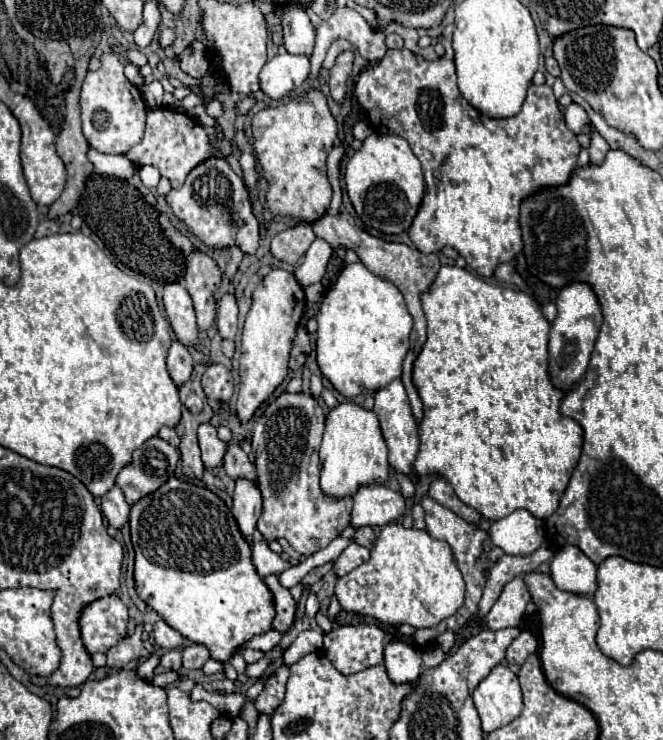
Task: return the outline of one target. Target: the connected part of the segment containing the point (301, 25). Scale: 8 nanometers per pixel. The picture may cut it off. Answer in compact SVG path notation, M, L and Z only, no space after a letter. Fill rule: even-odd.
M284 4L278 10L282 32L284 32L284 48L290 54L306 54L314 48L314 26L300 4Z

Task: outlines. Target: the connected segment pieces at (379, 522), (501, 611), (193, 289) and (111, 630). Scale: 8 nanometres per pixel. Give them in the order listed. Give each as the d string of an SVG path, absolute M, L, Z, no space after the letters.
M362 486L354 494L352 524L362 526L384 526L398 520L406 510L404 498L400 492L394 492L386 486Z
M522 578L510 580L486 616L488 628L518 626L528 602L530 602L530 592L528 592L524 580Z
M160 216L160 226L164 228L164 234L170 238L170 242L186 256L186 290L194 300L198 328L206 332L216 320L214 292L222 282L222 274L210 256L192 250L192 242L188 240L188 236L176 232L166 216Z
M106 596L82 610L80 630L90 654L108 652L126 636L128 610L118 596Z

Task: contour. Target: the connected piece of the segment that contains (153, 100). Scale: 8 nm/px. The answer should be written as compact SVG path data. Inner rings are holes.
M150 82L150 84L144 84L140 88L140 92L144 94L144 100L148 104L148 108L158 108L162 104L162 86L158 82Z

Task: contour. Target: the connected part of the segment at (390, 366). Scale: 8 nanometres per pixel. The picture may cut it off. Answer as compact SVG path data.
M362 262L346 264L336 286L324 296L316 320L318 366L346 398L354 398L364 390L374 392L400 378L414 320L406 310L402 292L392 282L366 270Z

